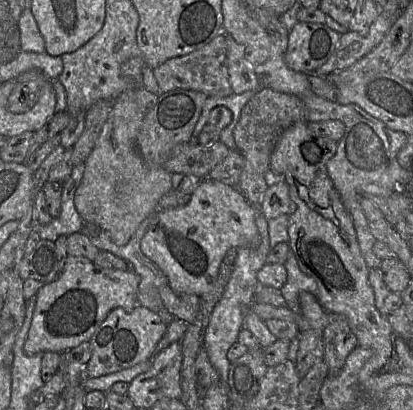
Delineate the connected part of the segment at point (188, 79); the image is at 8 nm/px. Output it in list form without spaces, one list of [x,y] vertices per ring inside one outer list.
[[[224,32],[211,42],[187,55],[168,59],[153,69],[154,78],[162,94],[173,90],[192,90],[207,97],[226,97],[233,94],[227,66],[227,45]]]

